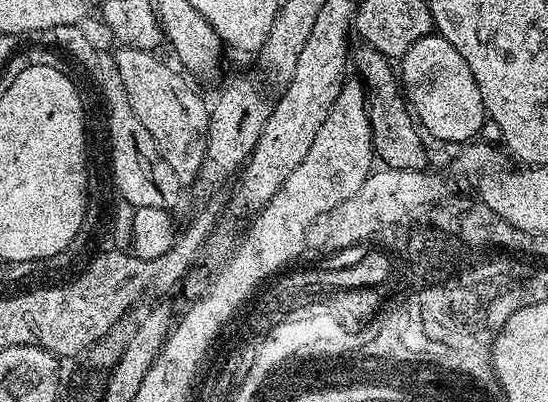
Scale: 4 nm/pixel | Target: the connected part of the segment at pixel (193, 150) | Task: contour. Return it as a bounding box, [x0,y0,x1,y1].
[113,46,210,184]

